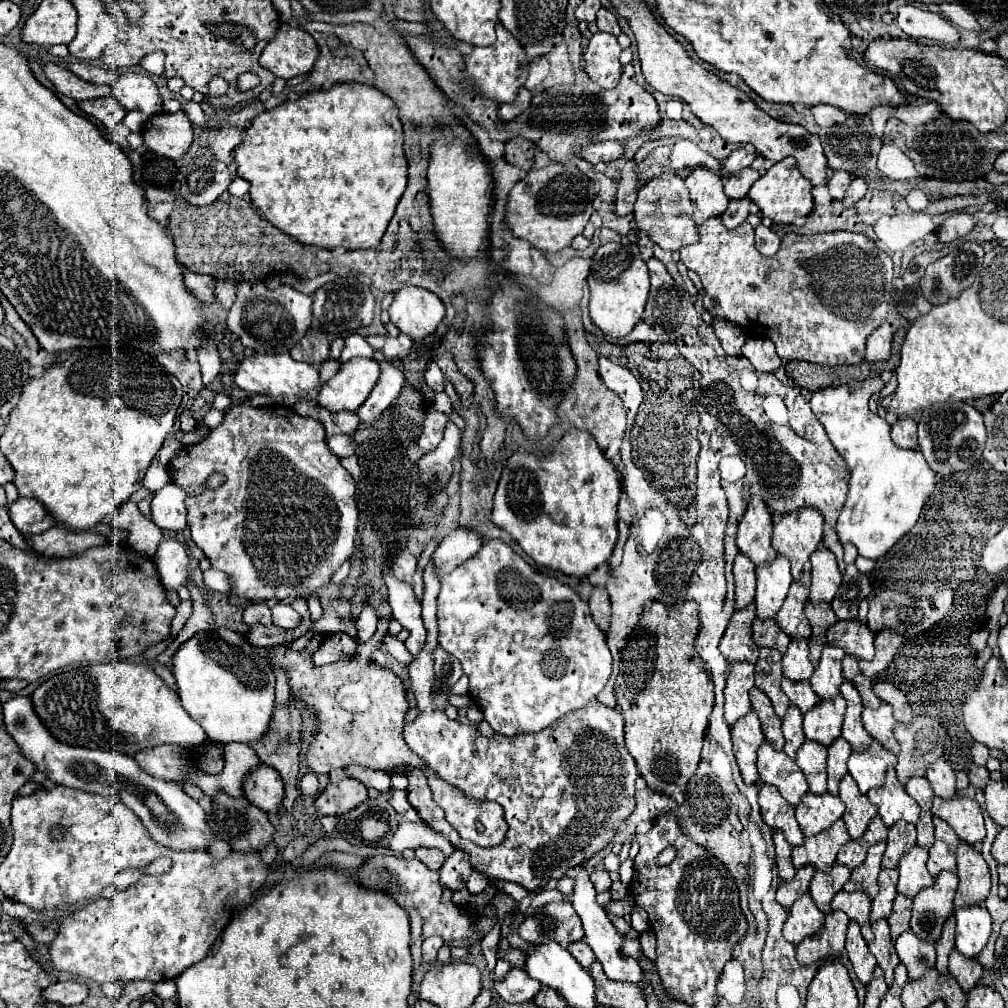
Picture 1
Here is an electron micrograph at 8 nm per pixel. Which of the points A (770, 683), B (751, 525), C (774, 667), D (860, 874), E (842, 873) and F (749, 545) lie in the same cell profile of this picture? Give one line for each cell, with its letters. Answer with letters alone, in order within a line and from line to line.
A C
B F
D
E

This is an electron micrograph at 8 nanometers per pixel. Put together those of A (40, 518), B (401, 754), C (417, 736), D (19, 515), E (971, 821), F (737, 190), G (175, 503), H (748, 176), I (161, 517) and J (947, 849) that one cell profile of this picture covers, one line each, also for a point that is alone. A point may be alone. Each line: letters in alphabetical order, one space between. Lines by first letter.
A D
B
C
E
F H
G I
J

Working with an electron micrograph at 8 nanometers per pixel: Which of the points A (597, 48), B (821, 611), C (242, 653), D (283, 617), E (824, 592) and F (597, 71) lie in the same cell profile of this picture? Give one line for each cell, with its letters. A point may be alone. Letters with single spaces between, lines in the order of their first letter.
A F
B
C
D
E

